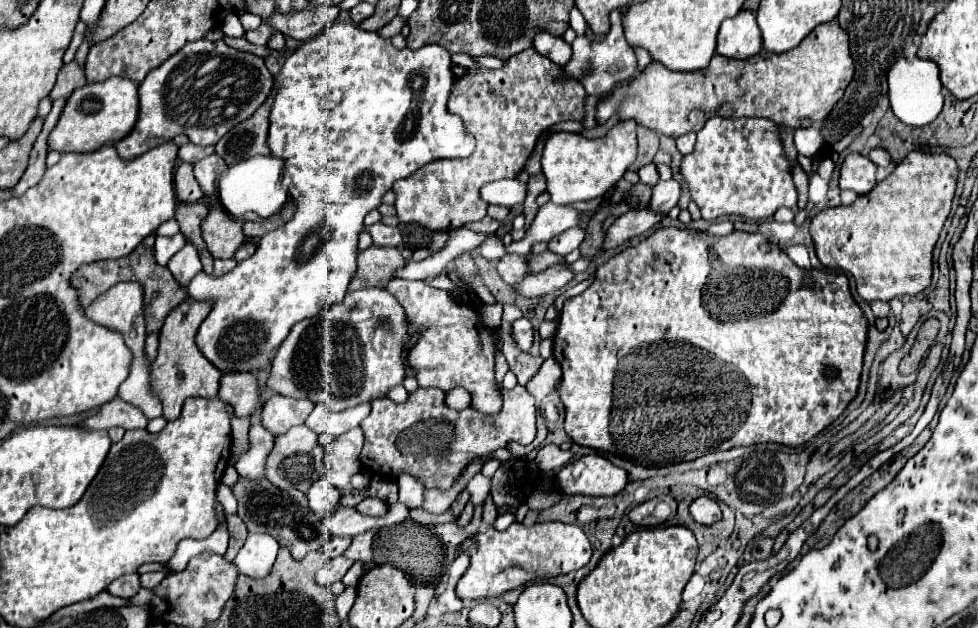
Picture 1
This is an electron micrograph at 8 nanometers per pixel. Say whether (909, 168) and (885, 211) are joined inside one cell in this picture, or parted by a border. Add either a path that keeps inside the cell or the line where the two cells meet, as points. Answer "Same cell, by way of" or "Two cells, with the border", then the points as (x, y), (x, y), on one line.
Same cell, by way of (909, 191)

